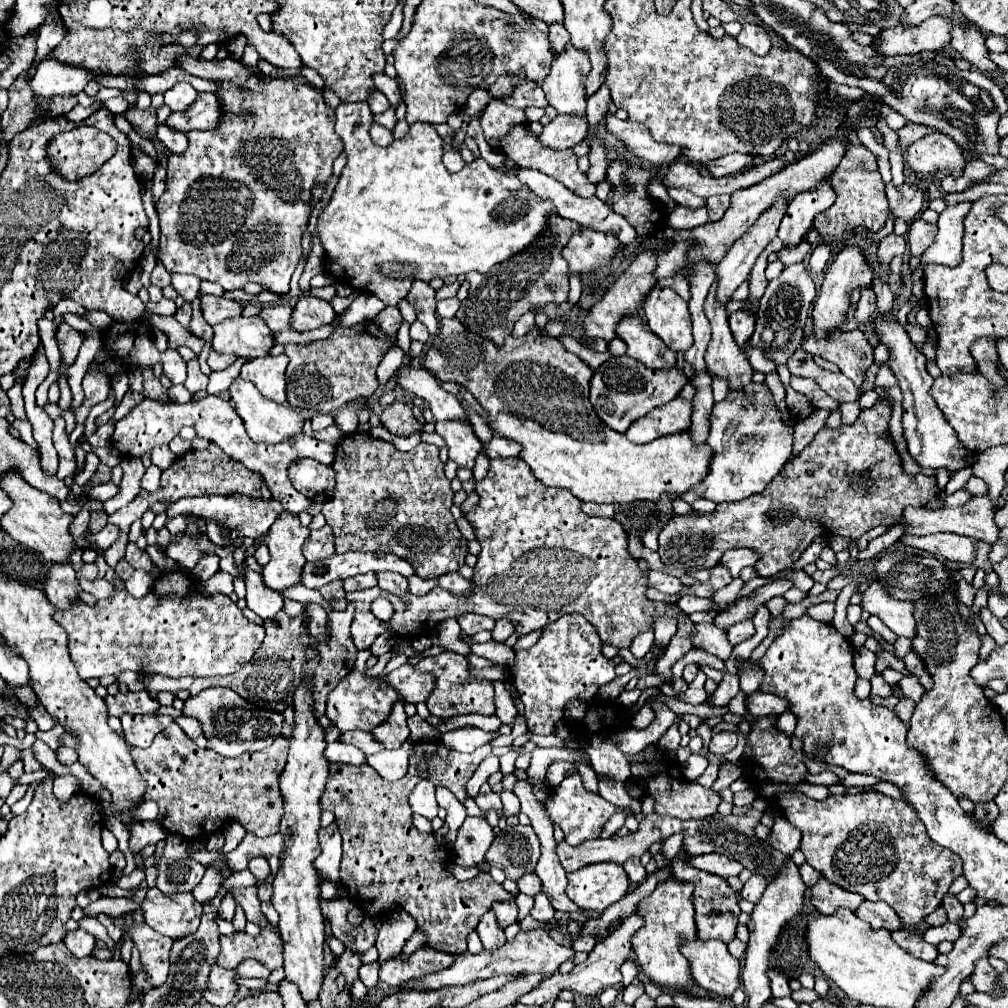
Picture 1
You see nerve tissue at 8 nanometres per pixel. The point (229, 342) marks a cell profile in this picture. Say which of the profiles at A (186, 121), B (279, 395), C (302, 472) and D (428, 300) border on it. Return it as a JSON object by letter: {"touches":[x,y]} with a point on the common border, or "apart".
{"A":"apart","B":{"touches":[260,356]},"C":"apart","D":"apart"}

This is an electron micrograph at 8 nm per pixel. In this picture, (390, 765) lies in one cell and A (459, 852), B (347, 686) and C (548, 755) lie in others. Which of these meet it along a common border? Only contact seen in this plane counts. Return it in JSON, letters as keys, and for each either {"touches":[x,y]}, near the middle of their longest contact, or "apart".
{"A":"apart","B":"apart","C":"apart"}

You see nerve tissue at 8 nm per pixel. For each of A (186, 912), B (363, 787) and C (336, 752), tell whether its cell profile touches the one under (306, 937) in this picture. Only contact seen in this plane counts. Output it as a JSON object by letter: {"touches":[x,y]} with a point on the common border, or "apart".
{"A":"apart","B":{"touches":[328,773]},"C":{"touches":[324,756]}}

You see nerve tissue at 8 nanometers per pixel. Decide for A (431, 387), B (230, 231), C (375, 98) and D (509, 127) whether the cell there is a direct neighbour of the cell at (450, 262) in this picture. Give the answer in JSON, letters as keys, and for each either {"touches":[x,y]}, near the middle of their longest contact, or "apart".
{"A":"apart","B":{"touches":[335,131]},"C":{"touches":[369,108]},"D":{"touches":[512,161]}}

